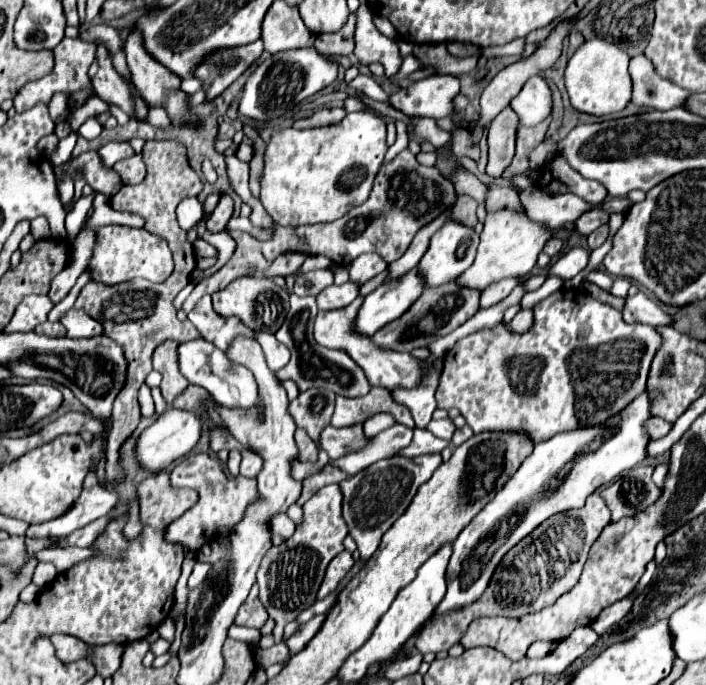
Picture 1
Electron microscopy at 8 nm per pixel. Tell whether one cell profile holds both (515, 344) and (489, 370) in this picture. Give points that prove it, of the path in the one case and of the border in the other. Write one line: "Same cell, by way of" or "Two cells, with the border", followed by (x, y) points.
Same cell, by way of (495, 356)

